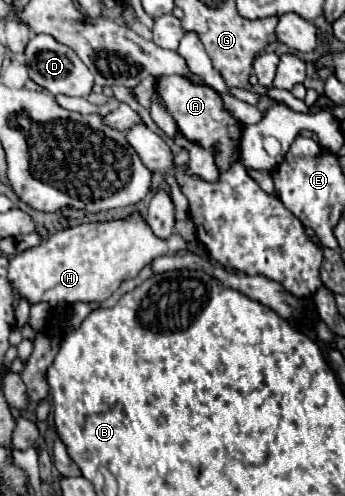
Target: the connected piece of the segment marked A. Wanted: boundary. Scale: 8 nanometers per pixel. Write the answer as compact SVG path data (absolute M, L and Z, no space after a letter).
M173 76L173 78L159 78L157 80L157 92L163 100L163 104L169 108L173 114L179 130L193 142L205 146L205 148L215 148L215 164L219 170L227 170L233 162L237 162L237 146L241 140L241 124L223 108L221 96L201 84L191 84L187 78Z

